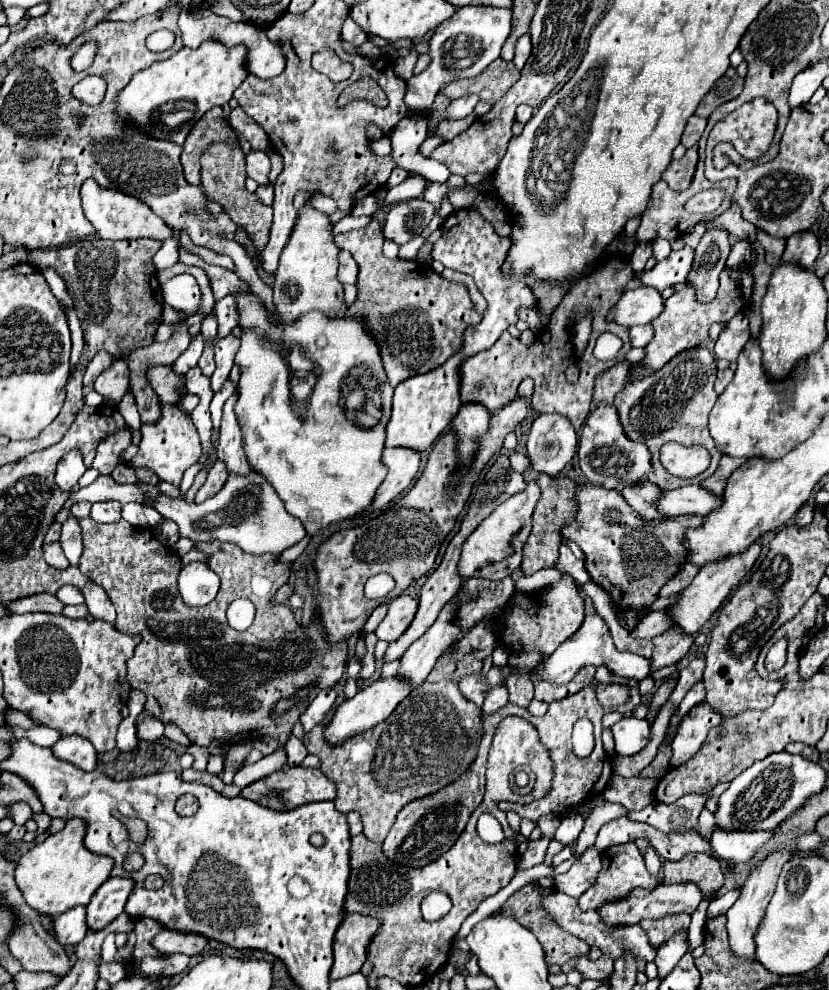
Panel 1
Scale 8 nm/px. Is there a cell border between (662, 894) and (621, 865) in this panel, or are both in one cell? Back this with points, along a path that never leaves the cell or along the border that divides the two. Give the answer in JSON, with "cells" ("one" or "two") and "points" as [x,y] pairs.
{"cells":"two","points":[[596,910],[604,902],[616,901],[626,897],[633,889],[654,889],[661,881]]}

